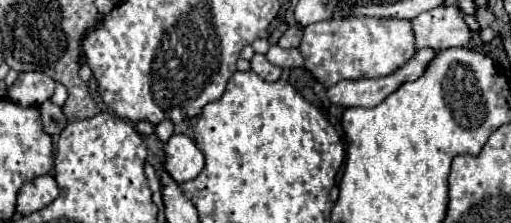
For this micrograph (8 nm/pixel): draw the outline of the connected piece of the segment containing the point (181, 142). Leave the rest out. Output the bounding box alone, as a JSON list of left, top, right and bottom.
[162,135,204,183]

